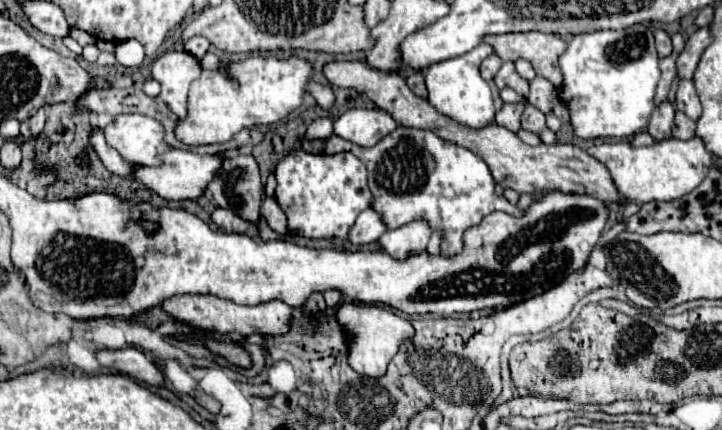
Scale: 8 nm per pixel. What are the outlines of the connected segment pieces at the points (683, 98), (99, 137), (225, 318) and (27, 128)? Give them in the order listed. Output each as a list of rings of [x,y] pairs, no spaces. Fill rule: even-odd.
[[[680,80],[678,94],[676,94],[676,110],[684,112],[692,120],[700,118],[702,104],[700,104],[700,98],[696,94],[696,88],[694,88],[692,80]]]
[[[92,128],[90,132],[90,144],[94,148],[94,152],[98,154],[98,158],[102,160],[102,164],[114,172],[114,174],[120,174],[120,176],[130,176],[132,174],[132,166],[128,162],[122,160],[122,156],[110,148],[104,140],[104,134],[102,134],[102,128]]]
[[[178,294],[178,296],[164,300],[160,306],[166,314],[176,318],[178,322],[186,322],[186,324],[200,326],[200,328],[214,328],[218,332],[238,334],[238,336],[284,334],[288,332],[288,320],[294,312],[294,308],[286,306],[280,300],[270,300],[270,302],[262,302],[256,306],[240,306],[240,304],[234,304],[232,300],[218,298],[212,294]]]
[[[40,108],[34,116],[22,122],[22,136],[36,138],[44,130],[44,120],[46,120],[46,114],[44,114],[44,108]]]

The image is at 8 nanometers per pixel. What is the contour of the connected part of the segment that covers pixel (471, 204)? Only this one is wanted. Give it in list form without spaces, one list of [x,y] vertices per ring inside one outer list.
[[[398,126],[372,148],[360,148],[354,142],[330,136],[324,152],[352,152],[364,162],[368,168],[368,184],[374,194],[374,210],[382,214],[388,228],[400,228],[412,220],[426,220],[432,228],[442,228],[446,232],[442,242],[444,256],[458,254],[462,250],[464,230],[476,226],[484,216],[496,210],[512,216],[522,214],[522,210],[504,196],[496,196],[496,182],[480,156],[454,142],[442,140],[432,130]]]

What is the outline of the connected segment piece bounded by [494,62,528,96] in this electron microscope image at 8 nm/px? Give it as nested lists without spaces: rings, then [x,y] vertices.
[[[504,62],[500,72],[496,74],[494,82],[496,82],[498,88],[506,88],[508,86],[508,88],[516,90],[520,96],[528,96],[528,80],[518,76],[518,72],[514,70],[514,62]]]

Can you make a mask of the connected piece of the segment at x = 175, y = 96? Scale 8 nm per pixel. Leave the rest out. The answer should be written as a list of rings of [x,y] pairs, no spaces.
[[[164,52],[152,64],[152,78],[160,82],[160,98],[168,104],[168,108],[178,116],[186,116],[186,94],[192,80],[196,80],[202,72],[202,66],[196,56],[190,52]]]

